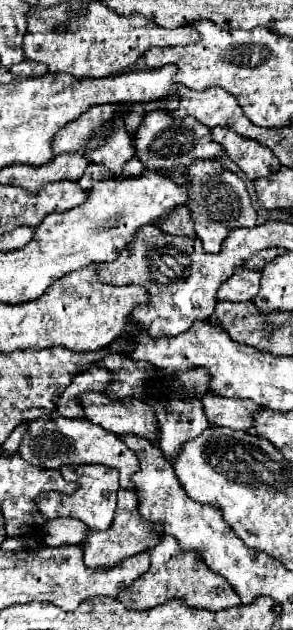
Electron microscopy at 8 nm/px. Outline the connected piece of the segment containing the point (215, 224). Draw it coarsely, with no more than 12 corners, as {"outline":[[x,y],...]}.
{"outline":[[218,160],[168,170],[190,182],[188,208],[206,252],[256,226],[244,182]]}

